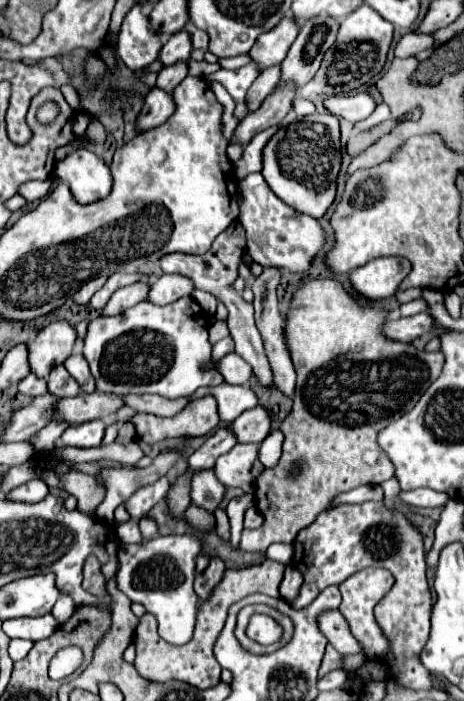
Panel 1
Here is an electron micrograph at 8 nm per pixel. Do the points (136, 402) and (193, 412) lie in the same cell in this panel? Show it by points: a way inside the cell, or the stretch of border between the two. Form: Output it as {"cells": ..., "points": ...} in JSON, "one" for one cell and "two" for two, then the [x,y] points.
{"cells":"two","points":[[137,413],[149,413],[152,415],[157,415],[158,417],[171,417],[180,413],[180,411],[182,411],[182,409],[189,402]]}

